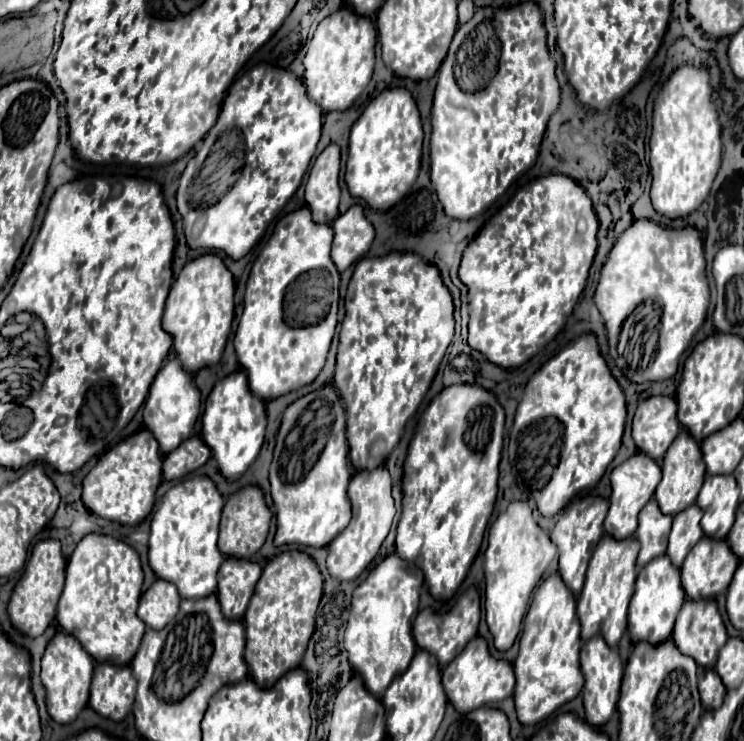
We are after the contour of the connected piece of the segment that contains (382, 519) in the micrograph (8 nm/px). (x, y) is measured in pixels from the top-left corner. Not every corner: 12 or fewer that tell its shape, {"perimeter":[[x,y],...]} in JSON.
{"perimeter":[[387,467],[349,481],[351,523],[329,543],[327,569],[359,577],[395,517]]}

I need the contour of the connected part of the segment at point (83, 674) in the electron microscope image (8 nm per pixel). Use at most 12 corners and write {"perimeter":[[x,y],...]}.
{"perimeter":[[59,631],[41,659],[47,711],[71,723],[87,705],[95,659]]}

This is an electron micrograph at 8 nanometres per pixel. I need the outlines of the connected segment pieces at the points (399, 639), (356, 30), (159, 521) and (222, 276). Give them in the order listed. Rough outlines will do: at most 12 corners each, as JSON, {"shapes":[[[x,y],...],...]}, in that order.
{"shapes":[[[391,553],[353,591],[343,645],[381,697],[417,651],[423,577]],[[351,7],[319,21],[309,97],[343,111],[373,73],[377,31]],[[207,475],[151,517],[149,565],[183,599],[215,593],[223,497]],[[217,255],[187,261],[163,329],[189,373],[221,359],[233,275]]]}

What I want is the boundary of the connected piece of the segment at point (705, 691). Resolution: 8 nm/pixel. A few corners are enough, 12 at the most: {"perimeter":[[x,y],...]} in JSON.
{"perimeter":[[711,667],[699,669],[705,709],[719,709],[727,689]]}

